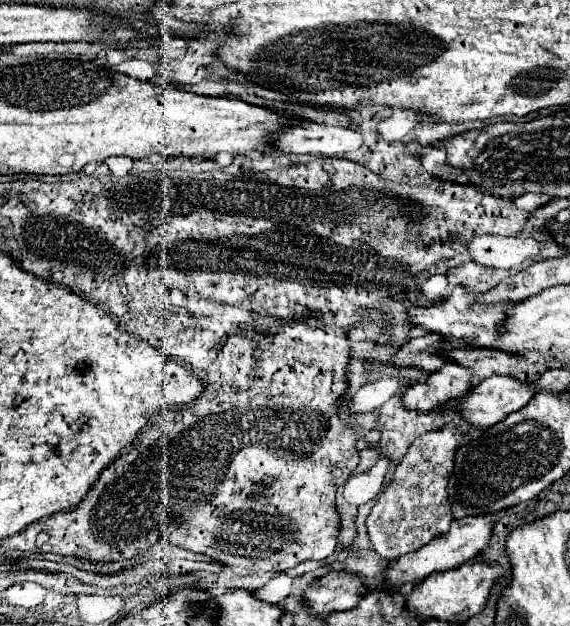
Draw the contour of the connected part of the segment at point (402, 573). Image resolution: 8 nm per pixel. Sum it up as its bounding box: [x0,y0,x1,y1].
[387,514,493,588]

